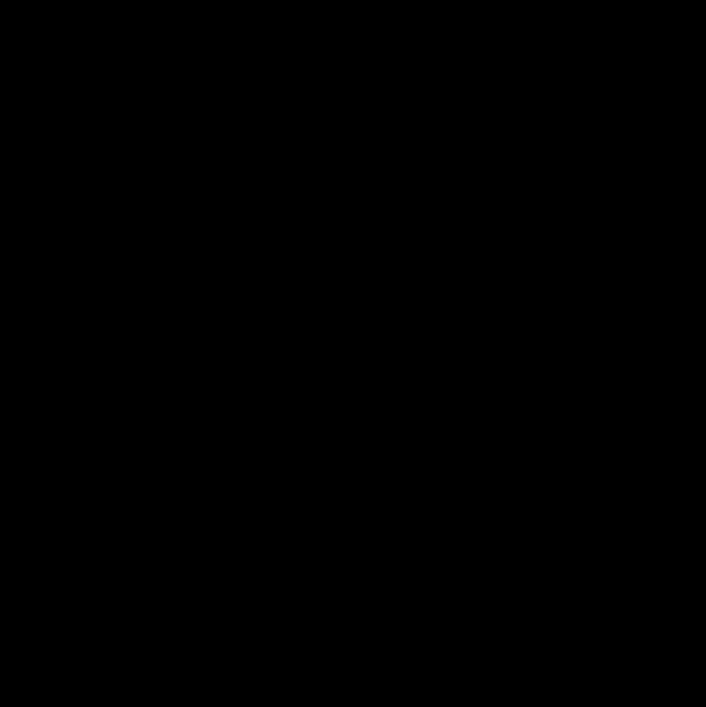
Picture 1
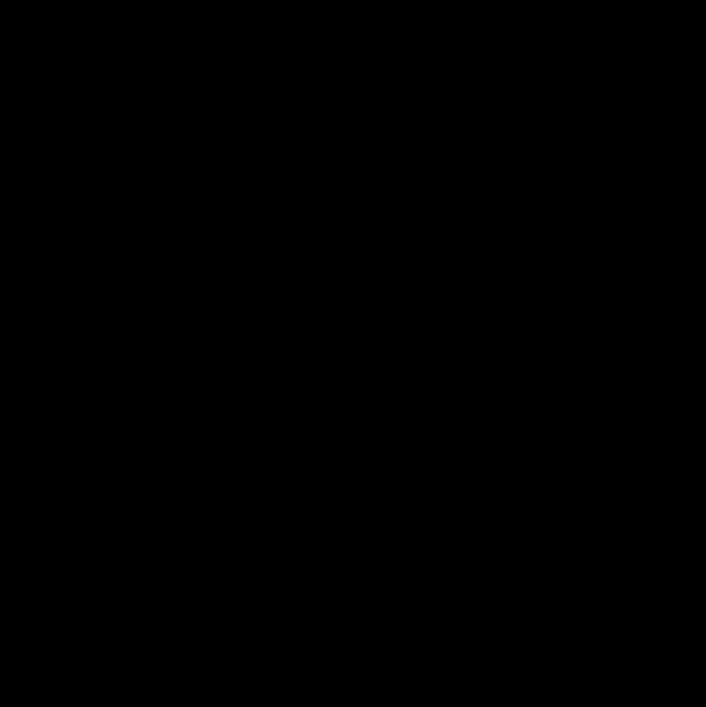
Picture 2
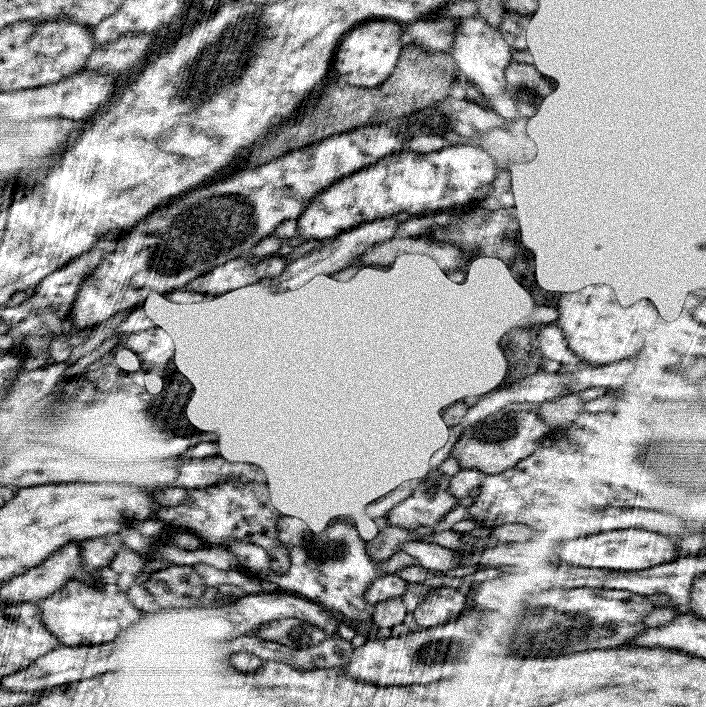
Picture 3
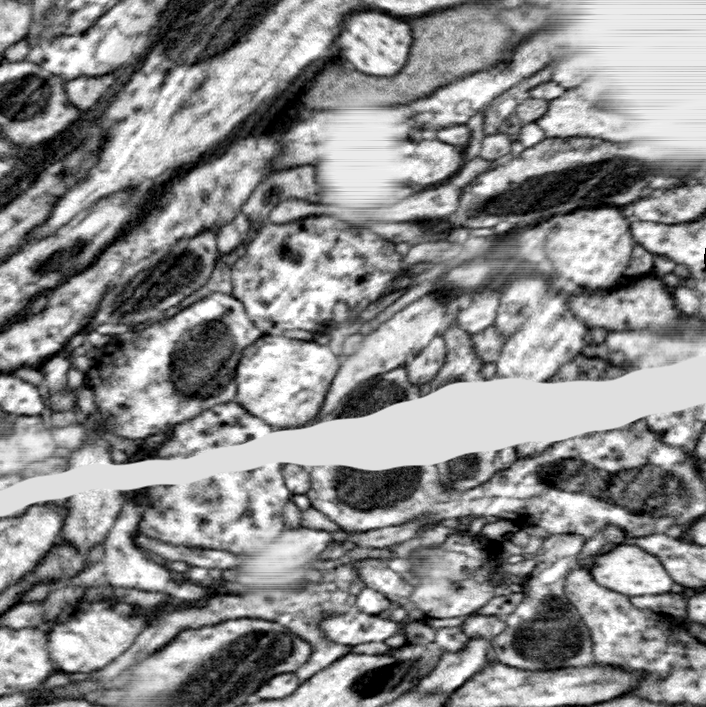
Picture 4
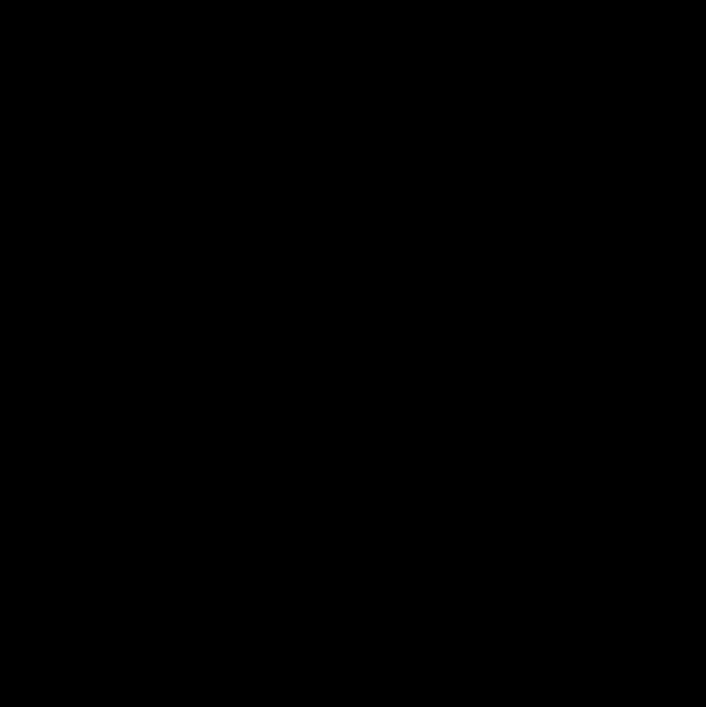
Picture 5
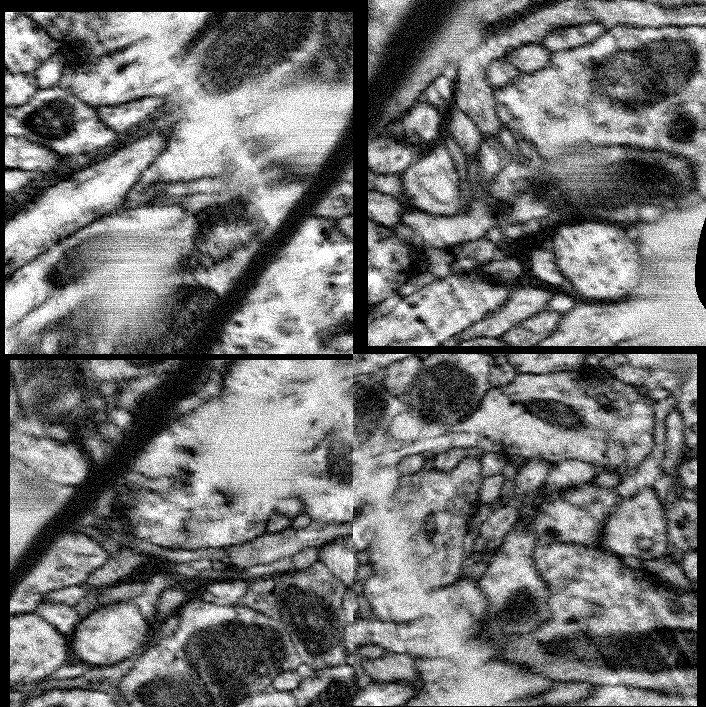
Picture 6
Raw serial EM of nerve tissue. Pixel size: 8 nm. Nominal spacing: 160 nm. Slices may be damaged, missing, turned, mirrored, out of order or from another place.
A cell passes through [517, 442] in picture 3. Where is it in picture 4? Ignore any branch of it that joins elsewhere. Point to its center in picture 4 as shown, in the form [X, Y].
[552, 335]

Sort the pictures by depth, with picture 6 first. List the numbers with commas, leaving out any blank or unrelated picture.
6, 4, 3

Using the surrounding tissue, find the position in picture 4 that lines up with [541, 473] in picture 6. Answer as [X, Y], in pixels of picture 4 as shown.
[557, 526]

